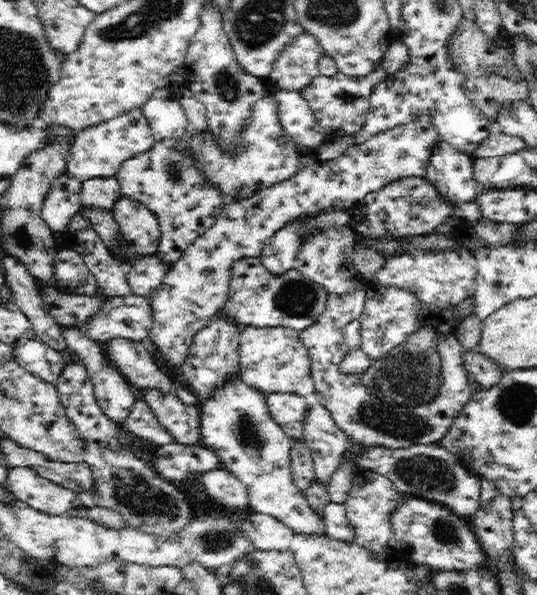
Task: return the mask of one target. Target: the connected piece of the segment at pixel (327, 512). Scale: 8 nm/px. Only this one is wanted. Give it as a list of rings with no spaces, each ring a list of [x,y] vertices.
[[[330,501],[318,511],[325,520],[328,537],[348,544],[356,543],[356,531],[348,518],[344,504]]]

